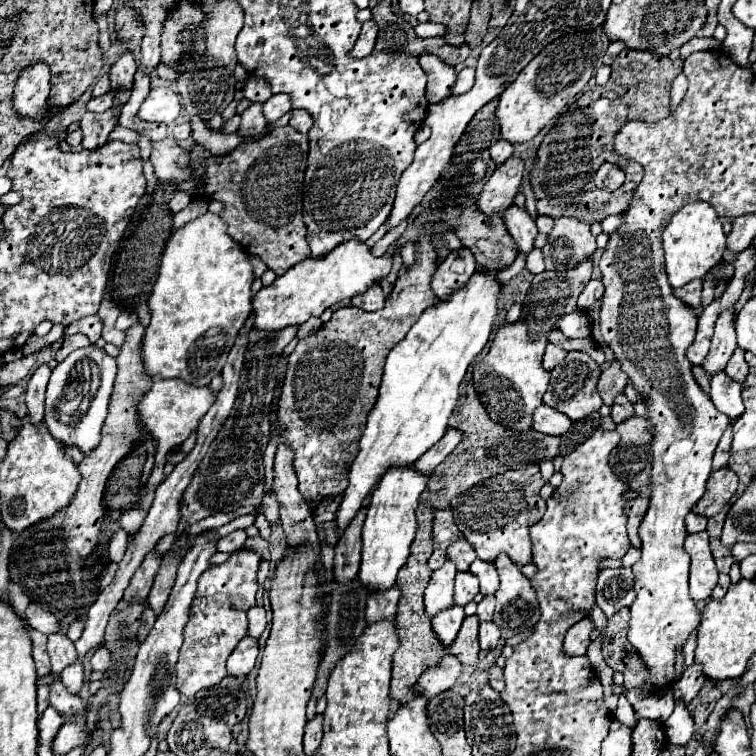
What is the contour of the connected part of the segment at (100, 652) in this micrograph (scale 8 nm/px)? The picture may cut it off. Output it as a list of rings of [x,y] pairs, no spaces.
[[[106,647],[96,649],[90,659],[90,665],[92,665],[92,671],[106,671],[110,667],[110,651]]]

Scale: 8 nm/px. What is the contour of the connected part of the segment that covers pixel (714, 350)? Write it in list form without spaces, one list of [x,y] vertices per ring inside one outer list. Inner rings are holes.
[[[736,305],[724,309],[718,319],[716,319],[716,329],[714,329],[714,337],[710,341],[710,353],[704,359],[702,367],[708,371],[708,375],[722,371],[732,355],[732,351],[736,349],[736,331],[734,331],[734,313],[736,313]]]

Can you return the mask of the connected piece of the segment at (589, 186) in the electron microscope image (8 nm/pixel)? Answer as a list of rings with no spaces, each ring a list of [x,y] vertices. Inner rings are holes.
[[[624,49],[612,63],[612,75],[606,85],[594,85],[584,91],[570,107],[558,117],[554,127],[546,133],[538,147],[530,183],[536,197],[538,215],[548,217],[578,217],[584,223],[600,223],[608,215],[624,213],[636,185],[642,179],[642,167],[628,163],[624,167],[626,181],[614,193],[604,193],[594,185],[594,175],[602,163],[608,161],[608,141],[614,139],[618,127],[628,119],[660,121],[670,113],[670,85],[682,71],[682,59],[670,61],[668,57]]]

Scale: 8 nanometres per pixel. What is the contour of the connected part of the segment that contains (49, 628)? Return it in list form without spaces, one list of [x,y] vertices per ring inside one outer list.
[[[30,605],[30,607],[26,609],[26,619],[28,619],[30,627],[36,629],[36,631],[40,631],[40,633],[50,635],[50,633],[60,631],[60,621],[58,621],[50,611],[46,611],[46,609],[32,607],[32,605]]]

